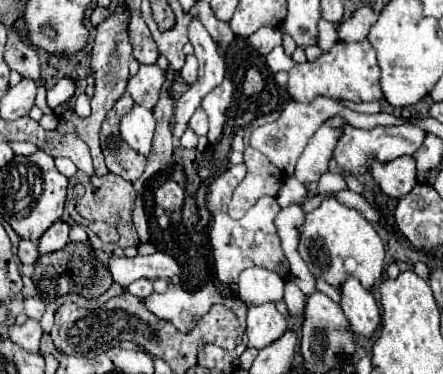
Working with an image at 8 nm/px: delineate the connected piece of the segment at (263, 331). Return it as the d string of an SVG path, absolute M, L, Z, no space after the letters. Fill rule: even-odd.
M274 302L248 306L248 326L246 326L248 346L254 346L260 350L268 346L268 342L274 342L276 338L280 338L284 330L286 330L286 318L276 310Z

